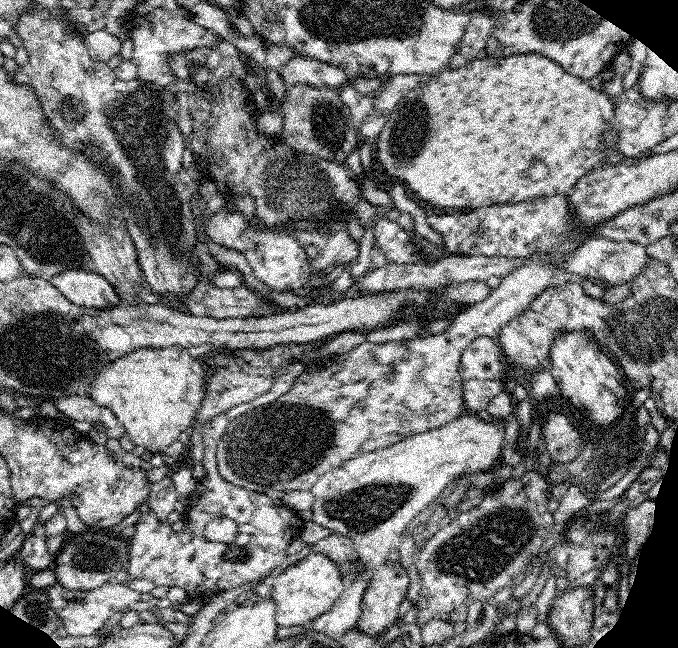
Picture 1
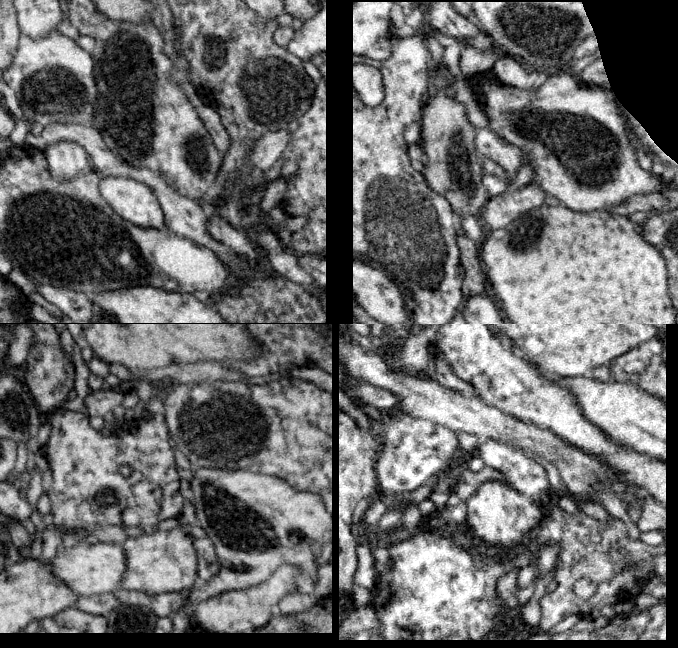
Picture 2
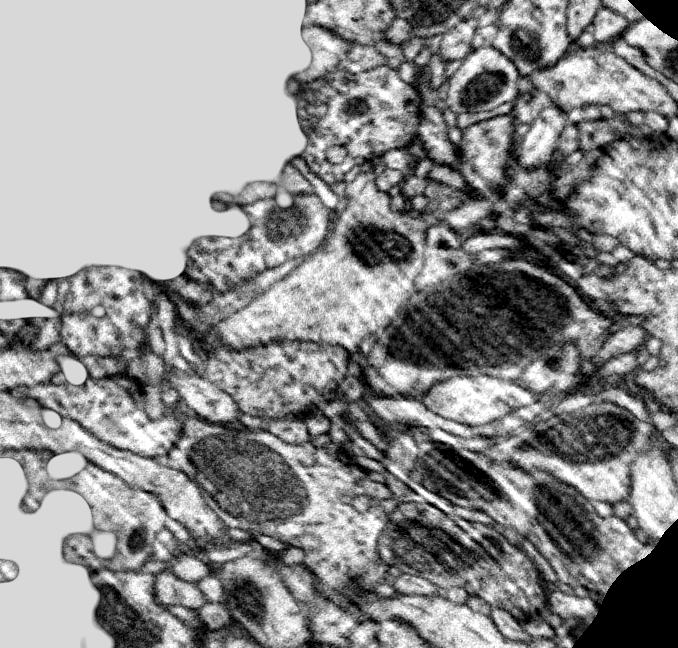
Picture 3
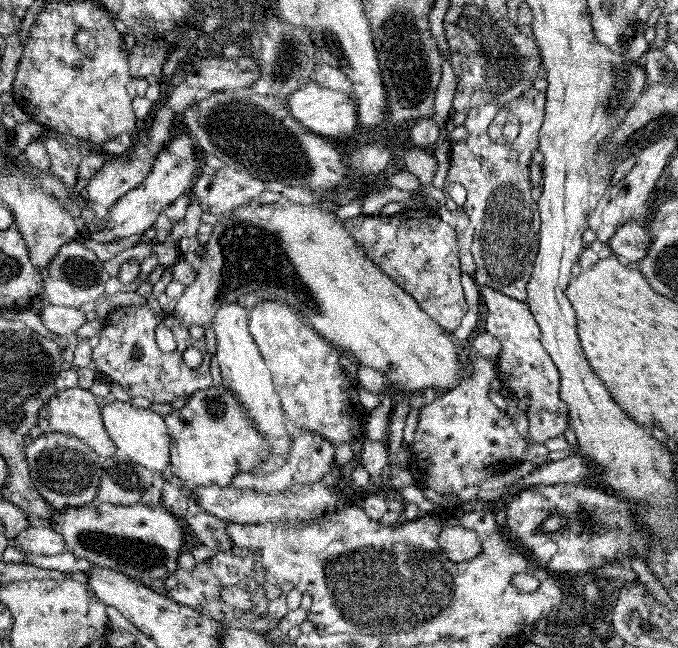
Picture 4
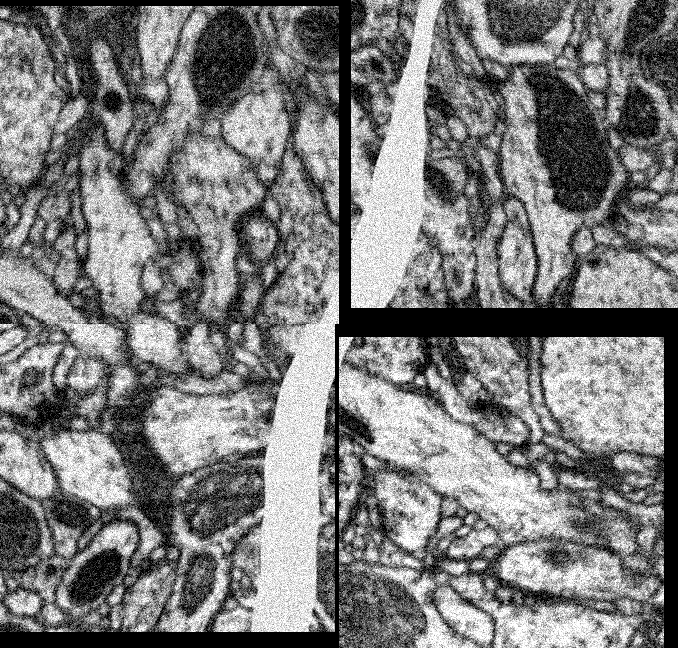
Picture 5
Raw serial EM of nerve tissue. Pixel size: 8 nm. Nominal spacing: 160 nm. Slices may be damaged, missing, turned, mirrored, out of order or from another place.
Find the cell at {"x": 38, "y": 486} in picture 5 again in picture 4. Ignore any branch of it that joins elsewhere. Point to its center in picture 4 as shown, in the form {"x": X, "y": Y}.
{"x": 75, "y": 412}

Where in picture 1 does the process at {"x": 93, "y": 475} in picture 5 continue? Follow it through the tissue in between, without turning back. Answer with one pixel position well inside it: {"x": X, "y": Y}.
{"x": 245, "y": 632}

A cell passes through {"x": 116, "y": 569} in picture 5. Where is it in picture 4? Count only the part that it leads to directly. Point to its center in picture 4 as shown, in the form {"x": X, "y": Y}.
{"x": 138, "y": 542}

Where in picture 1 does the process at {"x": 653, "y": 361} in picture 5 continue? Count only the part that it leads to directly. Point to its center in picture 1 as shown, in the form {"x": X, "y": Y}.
{"x": 472, "y": 135}

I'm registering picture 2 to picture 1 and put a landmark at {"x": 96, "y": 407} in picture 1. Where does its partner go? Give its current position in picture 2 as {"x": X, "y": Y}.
{"x": 69, "y": 302}

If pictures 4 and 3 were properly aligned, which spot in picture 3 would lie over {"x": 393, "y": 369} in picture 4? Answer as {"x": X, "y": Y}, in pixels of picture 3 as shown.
{"x": 216, "y": 302}

